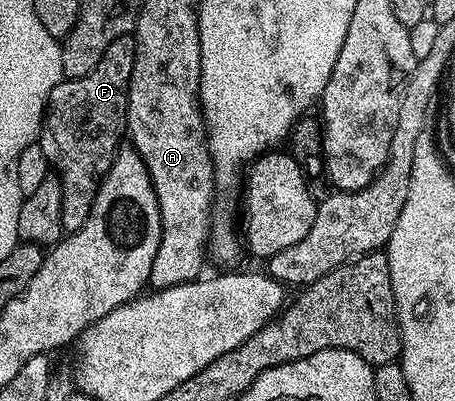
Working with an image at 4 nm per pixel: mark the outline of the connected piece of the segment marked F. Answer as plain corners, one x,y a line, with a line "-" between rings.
133,34
119,36
119,40
111,40
111,48
103,52
103,60
87,72
82,78
65,78
51,92
49,102
45,106
45,120
41,123
39,145
47,156
50,167
61,180
63,188
63,228
72,232
87,224
87,216
91,216
91,204
97,202
97,191
107,176
111,164
115,160
123,135
127,127
127,100
129,99
129,81
135,68
135,48
137,40

